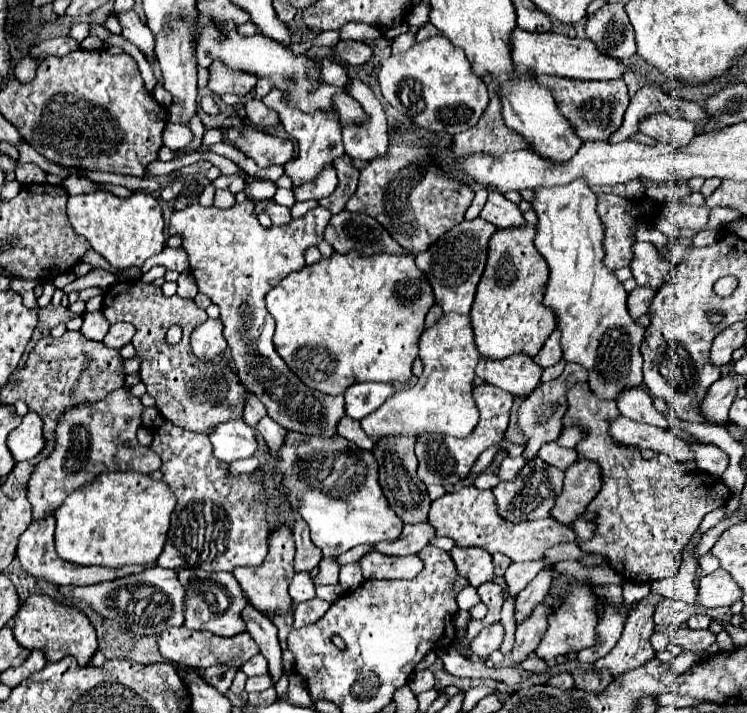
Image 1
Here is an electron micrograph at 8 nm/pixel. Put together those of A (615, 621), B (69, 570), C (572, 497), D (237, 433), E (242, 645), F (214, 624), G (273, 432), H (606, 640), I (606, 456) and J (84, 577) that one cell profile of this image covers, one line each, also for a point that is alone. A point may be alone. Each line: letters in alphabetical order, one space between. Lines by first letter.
A H
B J
C
D
E
F
G
I

